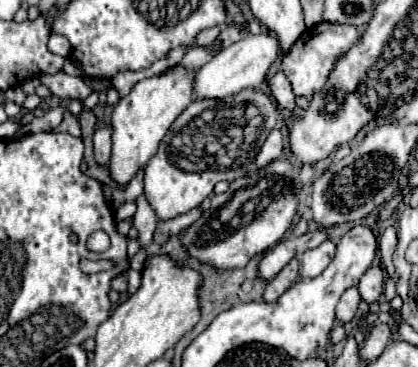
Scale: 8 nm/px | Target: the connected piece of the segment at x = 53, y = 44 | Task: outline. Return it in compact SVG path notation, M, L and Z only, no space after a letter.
M51 35L47 47L51 53L57 53L61 57L69 57L69 53L71 53L71 45L63 35Z

